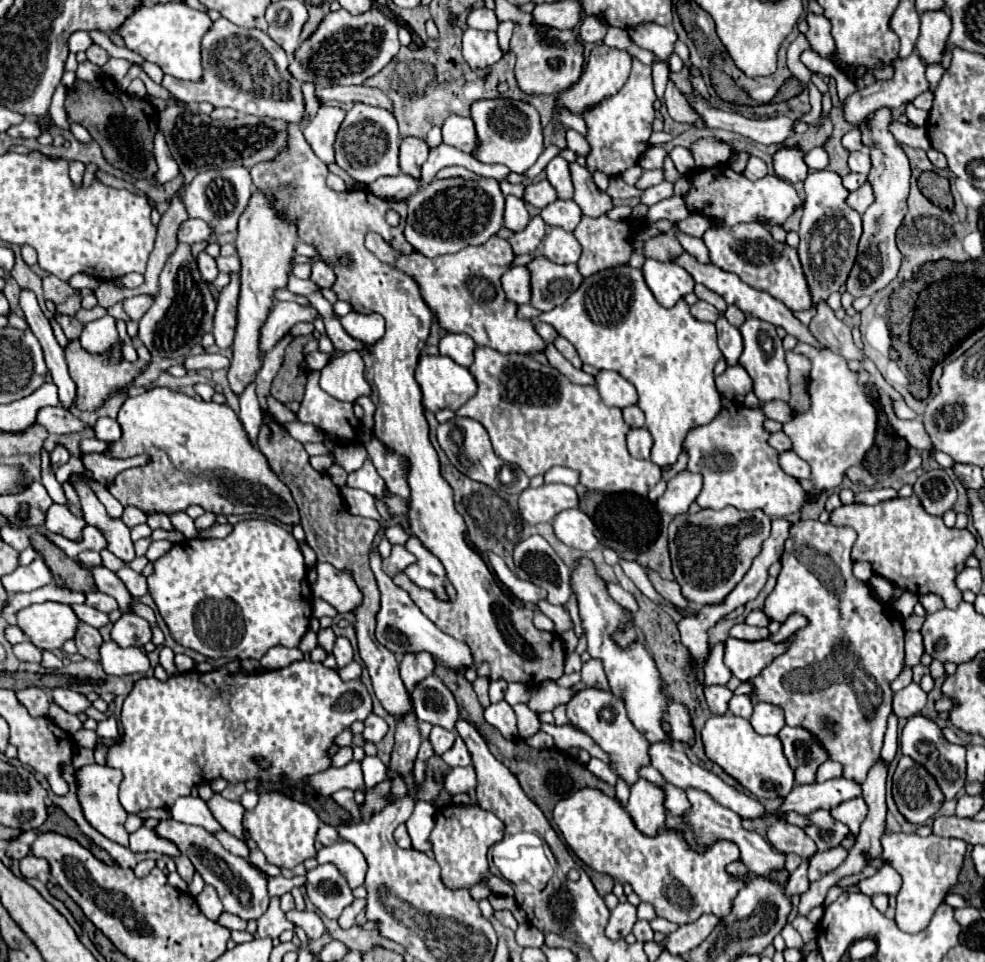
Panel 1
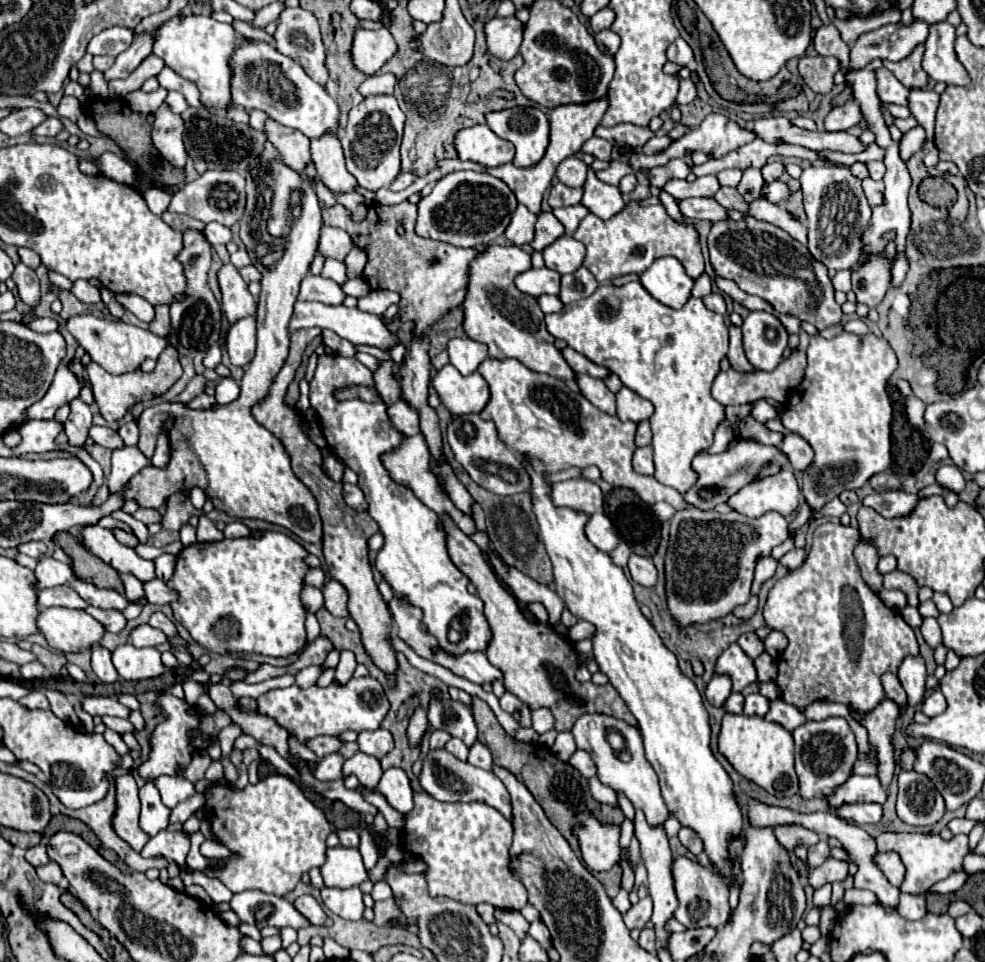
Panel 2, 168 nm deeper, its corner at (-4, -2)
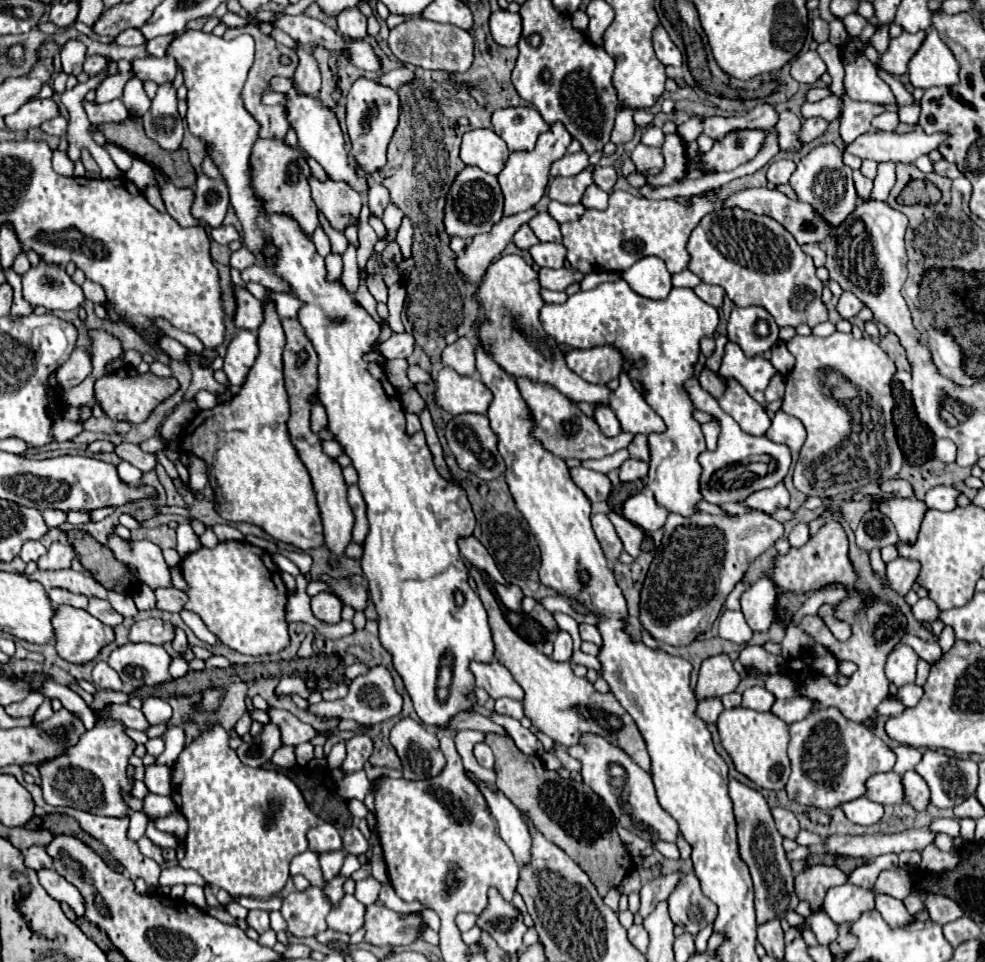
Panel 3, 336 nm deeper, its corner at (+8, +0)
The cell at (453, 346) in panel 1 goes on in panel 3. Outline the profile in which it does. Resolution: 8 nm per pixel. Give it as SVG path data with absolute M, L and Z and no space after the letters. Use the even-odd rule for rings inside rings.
M460 337L456 343L448 345L442 353L442 361L444 361L444 365L452 367L458 375L466 375L466 377L476 375L474 345L466 337Z

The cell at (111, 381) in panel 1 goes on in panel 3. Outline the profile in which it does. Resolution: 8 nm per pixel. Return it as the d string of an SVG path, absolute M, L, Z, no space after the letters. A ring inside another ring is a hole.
M124 365L118 373L112 373L112 375L104 375L96 381L94 385L94 393L96 393L96 399L100 403L100 407L104 409L104 413L114 419L114 421L128 421L128 423L142 423L146 421L152 411L162 403L166 401L170 395L174 395L178 391L178 381L174 377L170 379L160 379L152 373L146 373L146 375L140 375L136 373L136 369L132 365Z

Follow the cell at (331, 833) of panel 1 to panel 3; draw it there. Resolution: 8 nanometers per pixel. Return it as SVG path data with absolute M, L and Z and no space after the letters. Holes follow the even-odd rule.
M350 827L344 831L344 849L352 855L364 855L370 849L368 839L362 835L360 829Z

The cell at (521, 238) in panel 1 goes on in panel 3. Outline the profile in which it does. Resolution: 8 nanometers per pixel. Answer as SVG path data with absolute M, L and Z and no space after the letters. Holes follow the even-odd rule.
M546 211L536 215L534 219L530 219L530 229L534 231L534 235L540 241L554 241L554 243L562 243L562 233L560 233L560 225L556 219L552 219Z

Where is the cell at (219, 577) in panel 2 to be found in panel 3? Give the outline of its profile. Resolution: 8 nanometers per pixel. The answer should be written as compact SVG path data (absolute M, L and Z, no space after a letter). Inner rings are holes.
M244 541L218 543L218 547L214 549L202 547L196 553L190 553L188 557L182 559L182 573L190 583L190 591L188 591L190 601L186 609L198 613L206 623L206 627L224 645L244 655L270 655L288 647L290 637L288 637L288 623L286 623L286 611L284 611L288 601L288 589L284 587L278 567L274 565L272 557L264 549Z

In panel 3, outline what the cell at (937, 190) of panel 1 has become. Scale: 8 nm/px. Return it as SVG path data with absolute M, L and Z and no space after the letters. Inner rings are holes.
M910 181L900 193L906 205L934 205L940 201L940 191L928 181Z

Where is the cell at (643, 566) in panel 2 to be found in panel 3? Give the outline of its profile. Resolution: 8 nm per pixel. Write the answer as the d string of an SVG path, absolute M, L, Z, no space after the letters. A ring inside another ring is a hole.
M610 511L608 513L608 519L612 521L612 525L616 527L616 533L618 533L618 537L622 539L622 543L624 543L624 549L630 553L630 555L634 555L634 557L638 557L640 555L640 545L642 545L642 541L644 541L644 531L638 527L638 525L634 525L632 521L628 521L626 517L622 517L620 513L616 513L616 511Z

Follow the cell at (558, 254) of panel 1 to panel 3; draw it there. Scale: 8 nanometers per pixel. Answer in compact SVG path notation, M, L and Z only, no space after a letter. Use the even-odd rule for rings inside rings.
M538 243L528 251L538 267L560 269L566 261L566 247L562 243Z

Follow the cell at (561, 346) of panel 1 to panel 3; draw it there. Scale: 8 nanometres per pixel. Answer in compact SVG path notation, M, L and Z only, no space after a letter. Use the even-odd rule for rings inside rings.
M612 345L574 349L566 355L566 363L582 379L596 385L606 385L622 373L624 353Z

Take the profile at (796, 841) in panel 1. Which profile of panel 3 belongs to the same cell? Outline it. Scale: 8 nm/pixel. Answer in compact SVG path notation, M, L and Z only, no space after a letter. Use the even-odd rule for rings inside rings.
M774 807L772 815L774 815L774 821L776 821L776 827L778 827L780 835L788 837L788 839L796 839L798 831L800 831L796 815L788 809L782 809L782 807Z

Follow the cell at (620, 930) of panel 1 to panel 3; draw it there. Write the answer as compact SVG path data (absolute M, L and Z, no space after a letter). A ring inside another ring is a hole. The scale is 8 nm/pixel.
M670 873L670 875L664 875L656 881L648 881L642 885L640 889L640 897L642 897L642 907L640 907L640 915L646 917L650 915L654 909L656 909L656 903L660 901L666 901L668 895L674 891L676 883L680 881L682 873Z

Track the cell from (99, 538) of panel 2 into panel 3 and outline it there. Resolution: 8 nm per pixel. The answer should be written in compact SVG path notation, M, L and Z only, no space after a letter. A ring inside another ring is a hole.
M110 535L108 549L112 549L116 559L120 559L128 567L132 567L138 573L140 581L150 585L152 589L172 587L170 567L166 565L160 547L156 547L154 543L150 543L150 541L124 541L118 535Z

